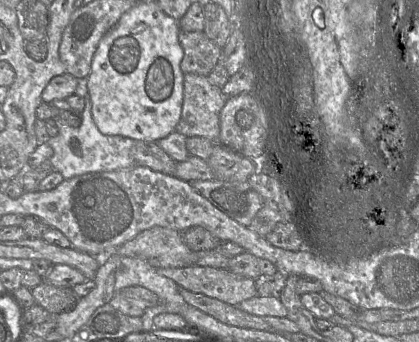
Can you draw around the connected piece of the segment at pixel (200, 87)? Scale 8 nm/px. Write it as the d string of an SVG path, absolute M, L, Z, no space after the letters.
M193 73L184 74L184 97L181 117L176 131L188 137L200 136L219 143L220 113L227 96L222 89L212 85L207 76Z

